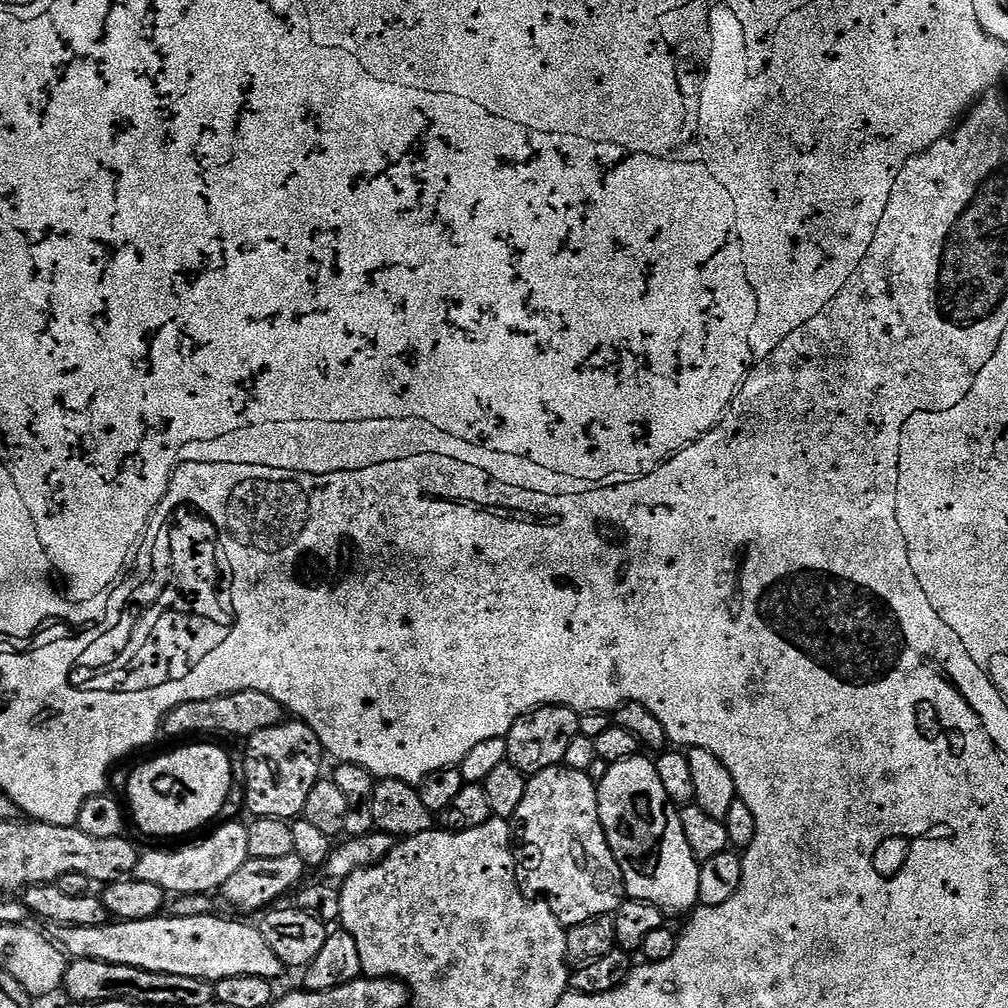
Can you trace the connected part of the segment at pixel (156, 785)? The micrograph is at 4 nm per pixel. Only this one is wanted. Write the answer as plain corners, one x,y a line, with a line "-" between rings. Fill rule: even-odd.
192,742
189,748
180,748
172,752
161,766
156,760
148,760
141,768
132,772
128,780
128,804
130,816
136,819
136,824
148,836
188,836
199,828
204,828
224,808
228,795
232,792
232,760
219,748
219,743

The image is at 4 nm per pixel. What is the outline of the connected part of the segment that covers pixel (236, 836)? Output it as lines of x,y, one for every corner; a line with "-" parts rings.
242,823
224,824
213,836
208,836
197,848
180,848
177,852
144,852
136,863
135,879
158,886
166,894
198,896
216,894
250,859
248,829

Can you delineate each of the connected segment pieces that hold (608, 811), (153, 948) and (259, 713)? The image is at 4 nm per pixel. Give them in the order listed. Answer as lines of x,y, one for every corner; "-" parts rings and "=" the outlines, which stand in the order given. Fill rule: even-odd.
641,754
626,762
608,765
606,778
598,782
598,814
606,834
606,842
618,862
624,875
625,893
633,900
641,900
644,904
653,904
665,917
680,916
691,913
700,904
698,886
700,882
701,861
694,858
690,850
690,842
686,842
686,830
682,830
680,808
672,803
672,799
662,787
662,778
658,778
655,759
=
161,914
152,920
130,922
122,920
114,923
100,924
99,927
56,928
54,940
72,960
93,960
110,966
128,966
134,970
166,974
178,978
194,978
215,982
226,978
266,978
279,981
280,975
286,972
284,963
270,950
263,931
259,927
251,928
240,920
223,920
217,914
207,916
173,916
=
235,692
230,696
219,696
217,700
203,700
202,702
188,702
181,708
167,713
162,725
163,735
168,736
192,736
188,738
196,738
199,732
205,732
205,737
220,738
216,736
245,736
251,738
259,732
270,730
278,727
285,719
286,709
283,704
277,702
274,698
270,698
270,694
262,694
261,692

